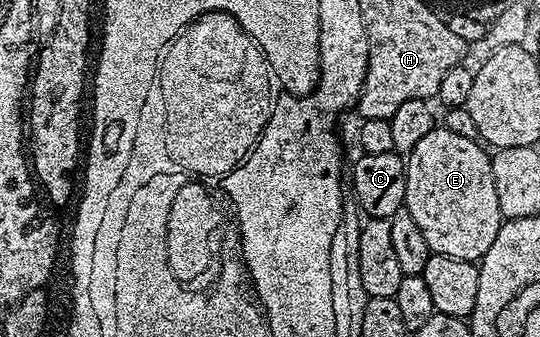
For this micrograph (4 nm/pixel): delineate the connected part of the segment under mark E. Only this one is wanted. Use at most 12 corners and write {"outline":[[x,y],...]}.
{"outline":[[443,125],[408,152],[404,210],[477,263],[503,222],[490,152]]}

